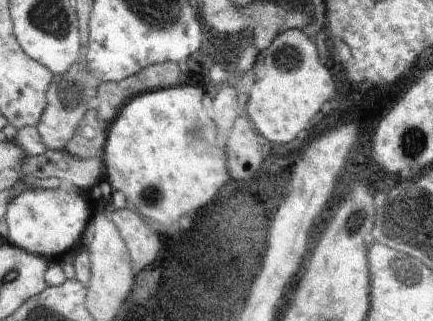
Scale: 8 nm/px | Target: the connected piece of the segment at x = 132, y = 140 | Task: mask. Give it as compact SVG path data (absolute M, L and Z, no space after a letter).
M193 85L163 89L137 95L123 108L120 116L108 124L103 151L106 180L113 191L121 191L145 221L171 226L181 217L195 213L217 199L219 191L231 181L227 165L226 139L219 135L217 122L203 107L205 91Z

